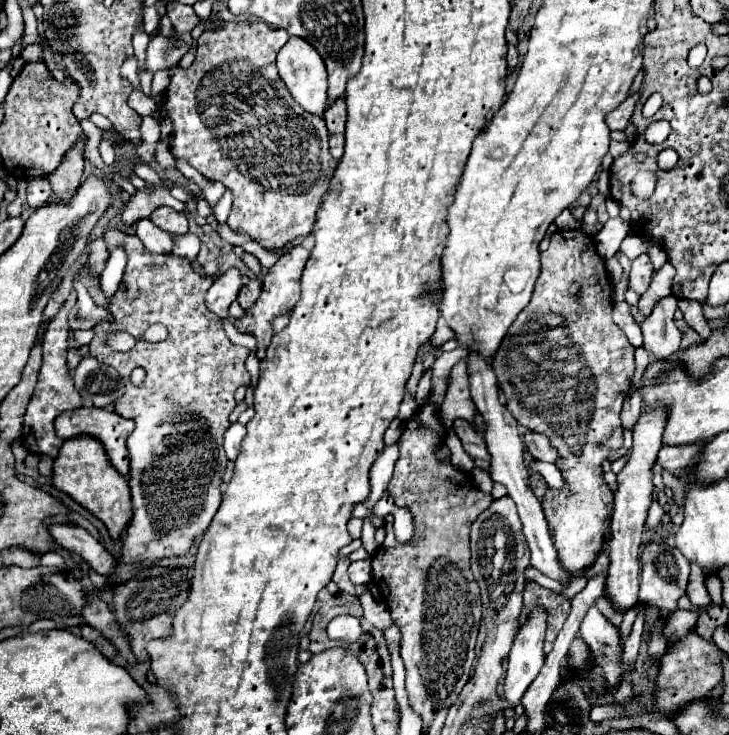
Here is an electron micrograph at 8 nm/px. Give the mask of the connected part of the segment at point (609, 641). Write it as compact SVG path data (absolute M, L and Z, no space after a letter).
M590 606L588 614L580 624L578 634L592 650L592 656L596 658L596 664L602 670L602 676L608 680L608 684L614 686L622 674L620 632L594 606Z

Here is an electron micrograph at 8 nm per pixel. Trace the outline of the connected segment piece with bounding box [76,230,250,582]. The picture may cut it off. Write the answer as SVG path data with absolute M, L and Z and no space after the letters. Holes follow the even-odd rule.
M106 230L104 242L108 246L108 252L112 252L116 246L122 246L128 254L128 266L116 294L108 302L104 292L100 290L100 280L86 266L80 268L76 282L88 288L88 294L92 296L96 306L110 304L110 314L114 320L102 320L92 328L94 338L88 348L98 362L112 366L122 376L126 392L112 404L112 408L122 418L130 418L136 422L136 428L126 442L130 458L128 482L132 494L132 518L126 528L126 538L122 542L120 570L118 576L112 578L112 582L124 582L128 580L128 576L132 576L132 566L148 566L166 556L186 554L188 548L202 538L204 530L212 522L220 506L220 484L228 464L222 440L224 432L230 428L228 416L236 406L234 392L242 384L250 384L250 374L244 366L250 350L244 346L236 346L228 340L222 328L222 320L216 318L216 314L212 314L204 304L204 296L214 280L196 274L188 260L174 254L150 254L144 250L138 236L130 236L120 230ZM152 324L164 324L168 328L168 338L156 344L146 342L142 336ZM108 330L124 330L132 334L136 338L134 350L126 354L102 350L102 332ZM136 366L142 366L146 370L146 380L140 386L130 384L130 372Z

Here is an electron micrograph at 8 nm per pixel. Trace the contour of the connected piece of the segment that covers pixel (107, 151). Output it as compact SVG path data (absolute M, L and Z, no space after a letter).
M104 132L98 150L100 150L100 156L102 156L104 164L108 164L108 166L114 164L114 158L116 158L116 142L114 142L114 136L112 134Z

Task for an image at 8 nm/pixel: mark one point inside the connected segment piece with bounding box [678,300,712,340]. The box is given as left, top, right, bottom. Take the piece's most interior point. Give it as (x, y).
(692, 311)

